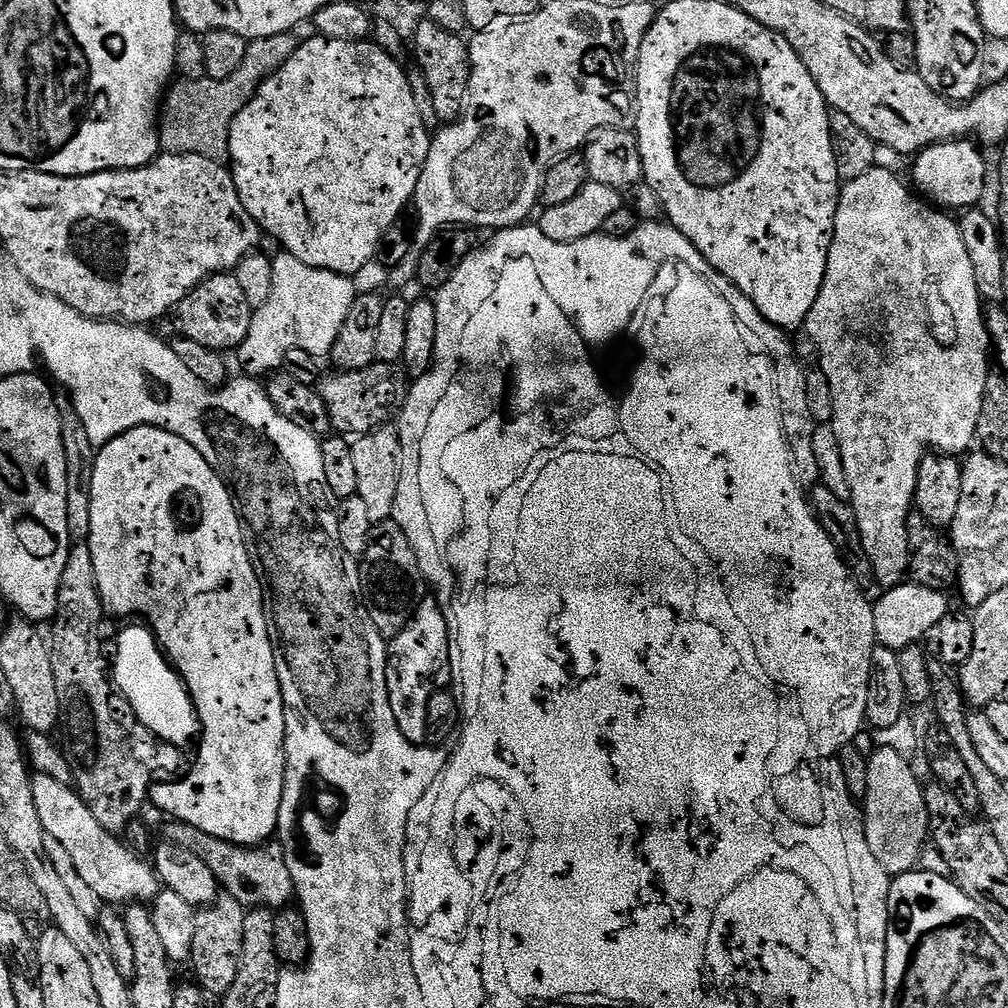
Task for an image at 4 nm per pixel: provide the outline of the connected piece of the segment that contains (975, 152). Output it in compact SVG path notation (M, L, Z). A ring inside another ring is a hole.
M968 140L948 141L924 148L915 157L913 185L927 201L937 207L946 210L977 207L984 194L988 174L986 162L979 150L982 151Z

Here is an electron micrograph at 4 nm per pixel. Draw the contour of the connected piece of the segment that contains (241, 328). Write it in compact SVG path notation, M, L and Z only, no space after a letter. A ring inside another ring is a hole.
M217 274L202 281L188 297L177 304L174 309L176 328L181 337L194 342L202 342L202 346L225 350L224 348L239 349L241 342L250 330L253 309L246 302L246 293L238 286L235 274Z

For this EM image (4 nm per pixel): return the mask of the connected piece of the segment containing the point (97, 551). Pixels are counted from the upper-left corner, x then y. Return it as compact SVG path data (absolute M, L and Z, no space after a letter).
M143 424L140 428L132 428L128 432L122 433L121 436L115 436L109 444L105 444L103 448L97 451L96 461L94 462L92 505L90 506L90 554L94 554L94 574L96 575L98 590L100 591L100 597L105 609L109 613L127 614L127 616L146 615L146 617L150 618L151 624L156 625L159 634L164 638L164 644L167 644L167 649L171 656L176 656L176 660L181 663L181 668L184 668L184 676L188 676L188 682L192 684L192 691L196 692L196 701L198 701L200 712L204 716L204 724L208 727L208 736L204 743L204 760L199 760L194 765L196 773L193 776L186 777L185 780L176 780L173 784L153 783L150 789L150 804L153 804L158 811L165 812L168 818L171 818L173 821L181 824L189 824L206 834L210 834L214 838L222 838L226 842L237 846L259 846L271 841L278 832L280 803L282 802L282 794L284 793L284 699L282 698L280 683L278 682L278 652L274 647L273 633L270 631L270 617L266 607L266 590L261 586L260 575L256 573L256 568L252 565L252 559L244 541L244 526L240 523L240 514L236 506L236 501L228 485L224 483L224 479L210 466L210 462L206 462L206 458L202 454L198 454L198 450L194 450L194 446L190 446L190 442L178 438L178 434L167 432L164 428L152 428L149 424Z

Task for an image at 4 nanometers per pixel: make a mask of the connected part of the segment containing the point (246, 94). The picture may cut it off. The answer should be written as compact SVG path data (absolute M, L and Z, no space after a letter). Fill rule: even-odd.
M292 32L274 34L270 38L258 38L249 43L246 58L234 74L225 80L180 80L169 87L160 109L160 146L165 153L181 156L198 154L221 162L229 159L230 132L234 118L260 89L260 83L267 80L280 65L293 56L298 47Z

